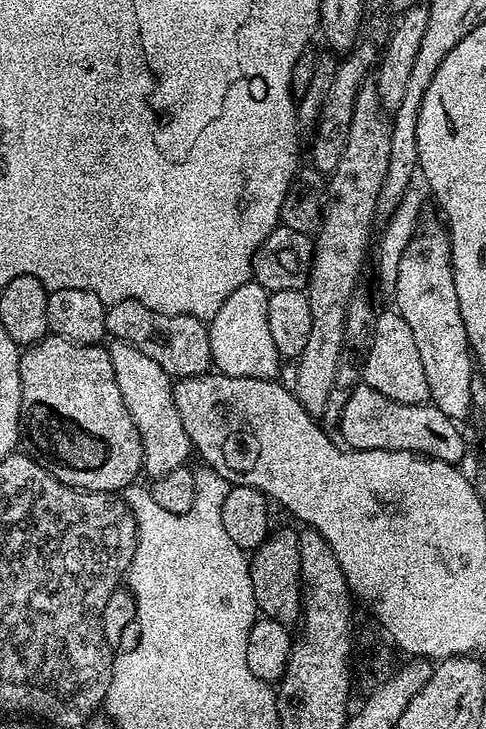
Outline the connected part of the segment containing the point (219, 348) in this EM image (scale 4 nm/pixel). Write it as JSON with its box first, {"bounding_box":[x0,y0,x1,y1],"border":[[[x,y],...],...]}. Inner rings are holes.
{"bounding_box":[207,280,282,379],"border":[[[257,280],[238,286],[226,302],[222,302],[218,314],[207,321],[210,338],[210,354],[215,371],[230,378],[277,379],[281,374],[282,357],[270,334],[270,323],[267,317],[269,292]]]}

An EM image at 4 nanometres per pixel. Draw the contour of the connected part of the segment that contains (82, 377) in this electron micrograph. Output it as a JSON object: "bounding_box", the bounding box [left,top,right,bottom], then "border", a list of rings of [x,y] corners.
{"bounding_box":[20,335,144,493],"border":[[[47,335],[37,344],[27,345],[20,353],[21,370],[21,416],[22,440],[26,447],[27,455],[38,461],[46,471],[58,482],[68,484],[72,488],[81,488],[84,492],[111,492],[123,493],[129,484],[137,483],[144,466],[142,442],[138,430],[134,426],[134,418],[130,418],[130,410],[126,410],[126,402],[122,402],[122,390],[118,390],[118,382],[114,382],[114,366],[110,366],[110,354],[107,347],[100,344],[71,344],[61,336]]]}

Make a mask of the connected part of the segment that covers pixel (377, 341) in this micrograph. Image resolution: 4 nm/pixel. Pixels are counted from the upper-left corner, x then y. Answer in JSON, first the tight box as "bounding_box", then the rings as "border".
{"bounding_box":[362,310,430,404],"border":[[[389,310],[375,317],[372,321],[372,331],[370,339],[367,341],[368,357],[364,360],[364,372],[362,368],[363,383],[368,384],[378,394],[386,394],[394,402],[403,404],[427,404],[430,386],[426,383],[426,370],[422,370],[422,358],[418,355],[418,346],[414,342],[414,334],[410,330],[410,325],[406,323],[406,318],[402,318],[400,313],[395,310]]]}

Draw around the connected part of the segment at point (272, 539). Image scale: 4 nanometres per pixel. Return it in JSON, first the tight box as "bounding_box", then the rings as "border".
{"bounding_box":[250,528,302,626],"border":[[[292,528],[269,531],[266,539],[251,553],[250,578],[256,607],[267,619],[285,626],[302,616],[302,581],[300,578],[300,532]]]}

